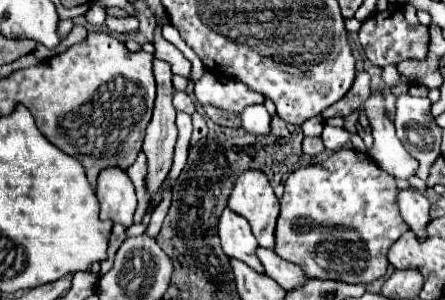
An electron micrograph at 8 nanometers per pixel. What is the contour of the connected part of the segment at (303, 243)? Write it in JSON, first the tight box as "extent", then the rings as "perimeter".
{"extent":[275,149,409,283],"perimeter":[[[341,149],[327,161],[297,169],[285,181],[285,193],[279,199],[281,213],[277,219],[275,253],[285,261],[301,265],[311,279],[331,279],[343,283],[371,283],[385,275],[389,261],[387,251],[409,225],[405,225],[397,207],[397,181],[363,153]]]}

